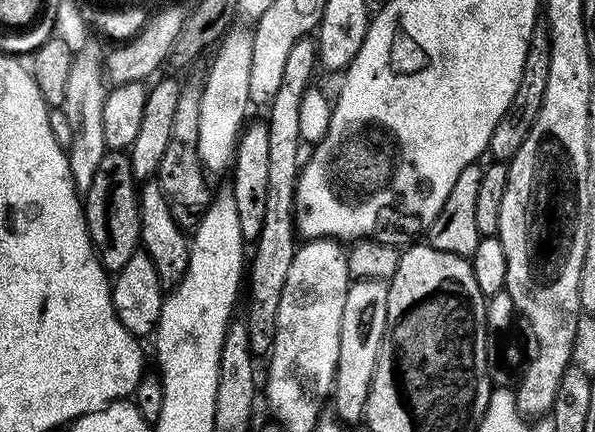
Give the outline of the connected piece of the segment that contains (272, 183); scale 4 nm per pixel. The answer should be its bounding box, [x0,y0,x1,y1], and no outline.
[244,36,318,358]

